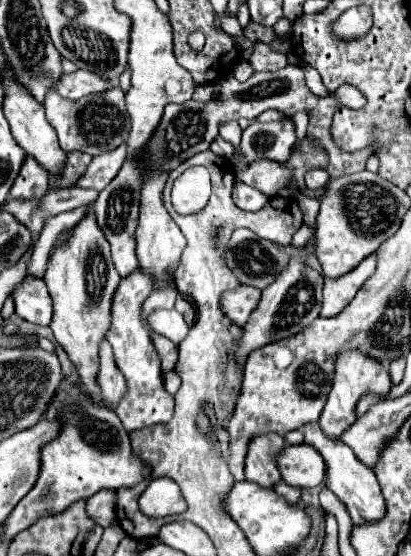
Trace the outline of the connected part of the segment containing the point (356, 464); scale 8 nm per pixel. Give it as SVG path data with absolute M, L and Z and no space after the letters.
M311 422L311 424L303 426L303 436L305 436L305 444L319 450L319 454L323 456L325 484L347 506L351 520L355 524L359 524L359 522L383 518L385 500L383 500L383 494L381 494L381 488L379 488L379 482L377 482L373 470L369 466L363 466L363 462L359 462L359 458L355 458L355 454L351 454L351 448L343 440L327 438L327 434L323 434L319 422Z

